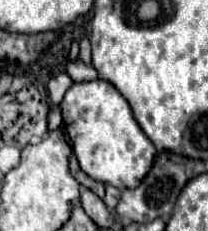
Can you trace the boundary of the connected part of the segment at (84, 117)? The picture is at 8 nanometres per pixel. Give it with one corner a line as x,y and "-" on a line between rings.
109,81
75,83
65,93
61,107
65,111
65,131
71,137
77,161
91,179
117,189
131,189
143,181
153,165
155,145
135,121
127,99

